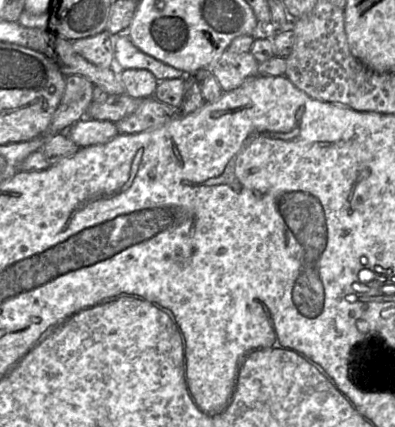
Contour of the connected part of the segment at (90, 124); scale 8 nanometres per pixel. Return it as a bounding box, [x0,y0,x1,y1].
[65,118,119,148]

